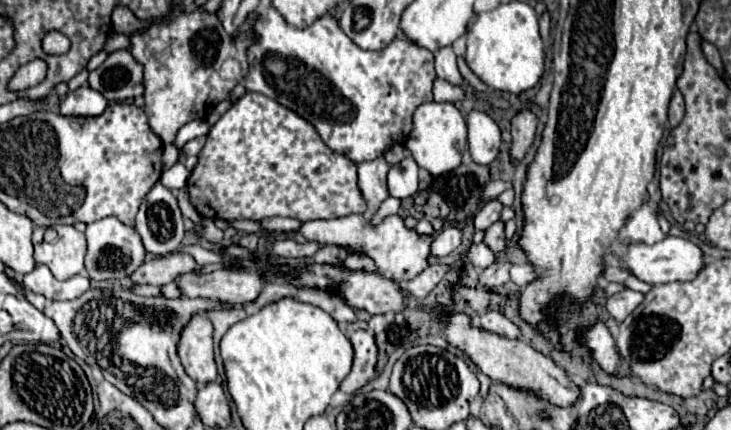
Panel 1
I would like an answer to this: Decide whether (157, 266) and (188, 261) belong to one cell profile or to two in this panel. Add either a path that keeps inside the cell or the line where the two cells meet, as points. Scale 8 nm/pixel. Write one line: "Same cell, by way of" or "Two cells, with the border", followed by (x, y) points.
Same cell, by way of (173, 266)

